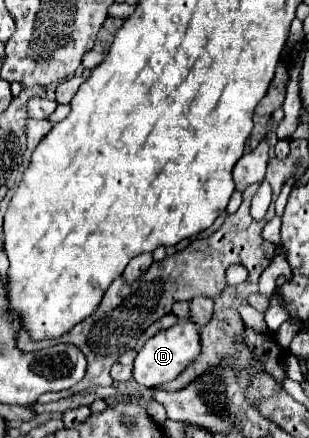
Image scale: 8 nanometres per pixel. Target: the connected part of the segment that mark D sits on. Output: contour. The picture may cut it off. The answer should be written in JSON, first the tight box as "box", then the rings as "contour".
{"box":[132,320,200,388],"contour":[[[180,320],[178,324],[174,324],[172,328],[158,332],[156,336],[152,336],[142,350],[138,352],[136,360],[134,360],[134,370],[132,370],[132,378],[144,386],[144,388],[154,388],[166,382],[172,382],[200,352],[200,340],[198,340],[198,326],[190,324],[190,320]]]}

